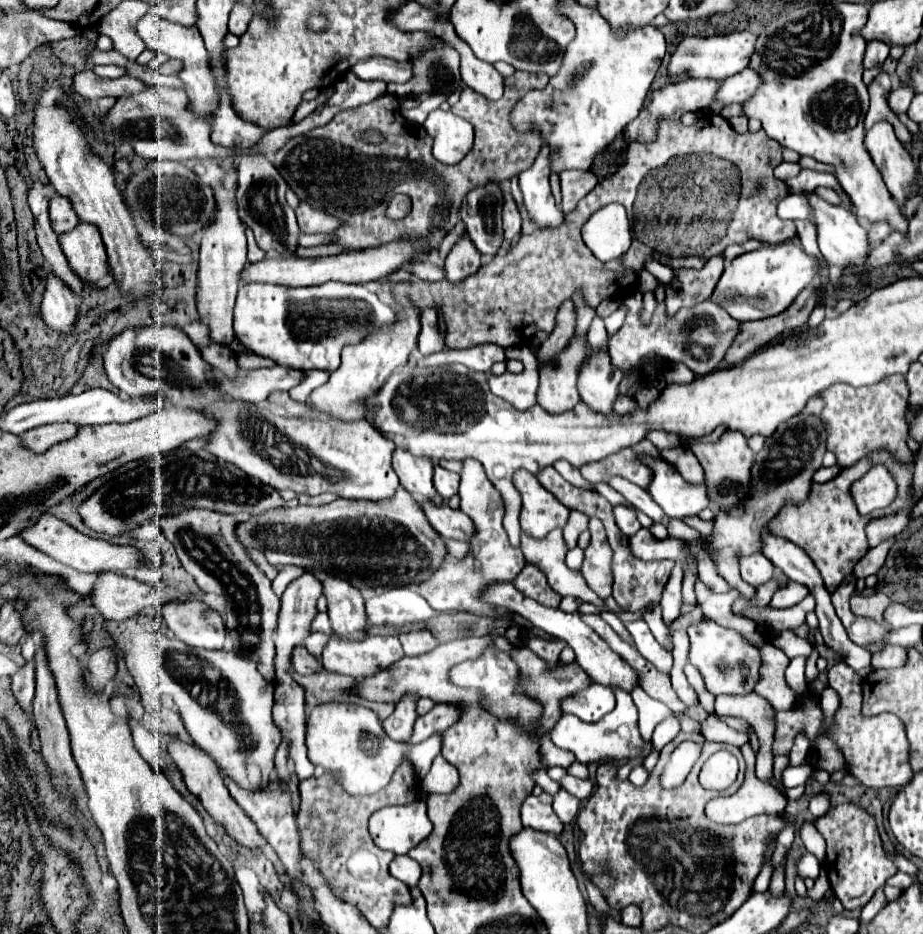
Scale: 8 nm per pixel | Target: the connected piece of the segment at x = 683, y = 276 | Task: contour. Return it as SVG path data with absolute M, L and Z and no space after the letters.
M711 257L703 269L679 269L675 281L665 285L665 309L667 315L675 315L681 307L693 307L703 299L709 299L715 283L723 273L723 257Z

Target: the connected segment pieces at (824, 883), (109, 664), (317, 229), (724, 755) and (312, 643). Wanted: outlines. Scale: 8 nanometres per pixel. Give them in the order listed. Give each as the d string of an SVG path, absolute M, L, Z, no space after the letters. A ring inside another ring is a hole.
M822 872L818 879L815 880L815 884L812 889L807 890L808 897L814 901L820 901L823 899L825 893L830 888L827 874Z
M105 647L95 651L89 657L89 673L87 673L87 683L95 689L103 689L107 681L117 673L117 655L113 649Z
M303 201L299 203L295 213L303 233L329 233L343 225L341 219L335 219L333 215L327 215L319 209L313 209L309 203L303 203Z
M719 751L703 765L699 782L705 789L723 791L737 779L737 771L737 757L729 751Z
M317 631L317 633L311 633L311 635L305 639L305 647L307 647L315 657L321 657L321 651L325 649L327 641L329 641L329 637L327 637L325 633Z

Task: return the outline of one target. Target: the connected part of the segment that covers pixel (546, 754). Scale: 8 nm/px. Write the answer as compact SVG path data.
M543 733L541 735L541 759L549 765L549 767L562 767L567 769L575 760L575 756L571 751L559 749L551 743L549 735Z

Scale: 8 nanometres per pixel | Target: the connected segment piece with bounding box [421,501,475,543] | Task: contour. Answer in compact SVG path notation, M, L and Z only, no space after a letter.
M423 501L421 507L433 529L439 531L445 539L467 543L467 539L475 535L475 527L471 527L471 519L467 519L467 515L463 515L461 511L453 511L449 505L435 501Z

